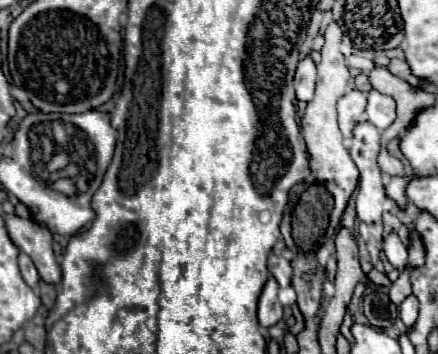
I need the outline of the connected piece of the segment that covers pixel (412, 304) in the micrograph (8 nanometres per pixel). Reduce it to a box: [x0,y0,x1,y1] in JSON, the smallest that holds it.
[400,294,418,328]

